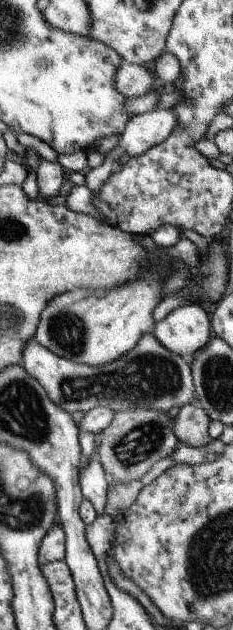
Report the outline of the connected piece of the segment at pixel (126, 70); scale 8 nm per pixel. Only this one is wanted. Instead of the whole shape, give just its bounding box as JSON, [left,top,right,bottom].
[114,59,160,99]

